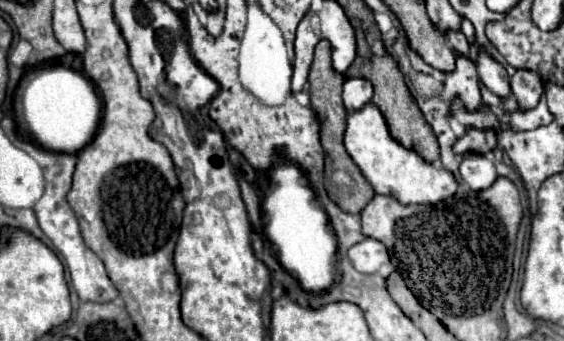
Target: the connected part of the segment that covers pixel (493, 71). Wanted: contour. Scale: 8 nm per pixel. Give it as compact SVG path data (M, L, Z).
M479 47L479 53L477 53L477 71L479 71L479 77L481 77L481 81L483 81L483 85L487 89L491 89L501 99L509 97L509 93L511 93L511 89L509 89L509 75L489 55L489 51L485 47Z

